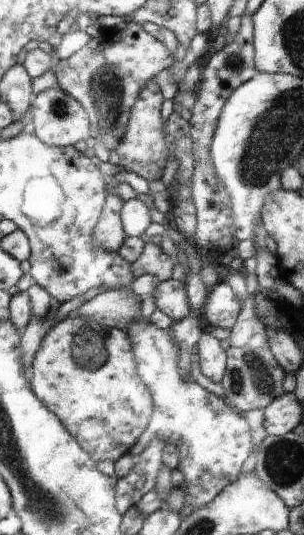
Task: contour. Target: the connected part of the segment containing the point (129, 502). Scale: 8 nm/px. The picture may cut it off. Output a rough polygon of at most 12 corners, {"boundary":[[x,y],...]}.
{"boundary":[[152,440],[119,479],[120,513],[155,489],[164,443]]}

